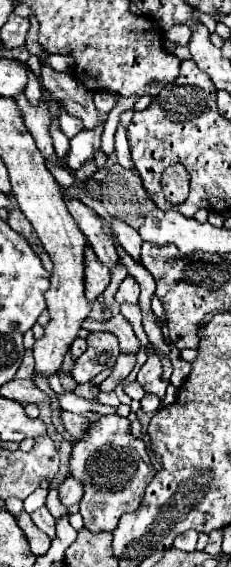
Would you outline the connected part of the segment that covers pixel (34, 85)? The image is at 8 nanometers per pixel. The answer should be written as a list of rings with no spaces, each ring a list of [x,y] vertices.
[[[29,67],[28,69],[28,83],[24,95],[28,97],[28,101],[30,101],[32,105],[38,105],[38,101],[40,101],[40,81],[38,81],[38,77],[34,75],[34,71]]]

